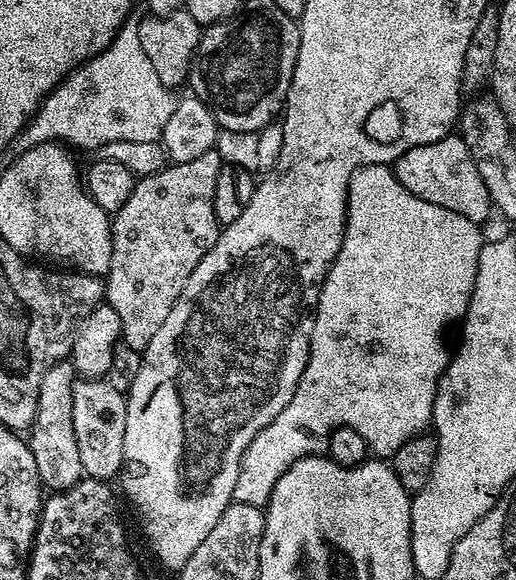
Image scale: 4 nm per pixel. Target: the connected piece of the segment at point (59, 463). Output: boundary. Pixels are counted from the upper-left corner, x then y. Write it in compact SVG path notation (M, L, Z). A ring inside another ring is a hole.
M68 359L56 362L52 367L48 367L48 371L44 371L44 379L40 383L40 399L36 403L36 419L28 430L28 444L32 459L36 459L36 471L43 486L55 493L72 487L84 477L80 463L80 447L76 447L76 427L72 427L72 387L75 380L74 364Z

